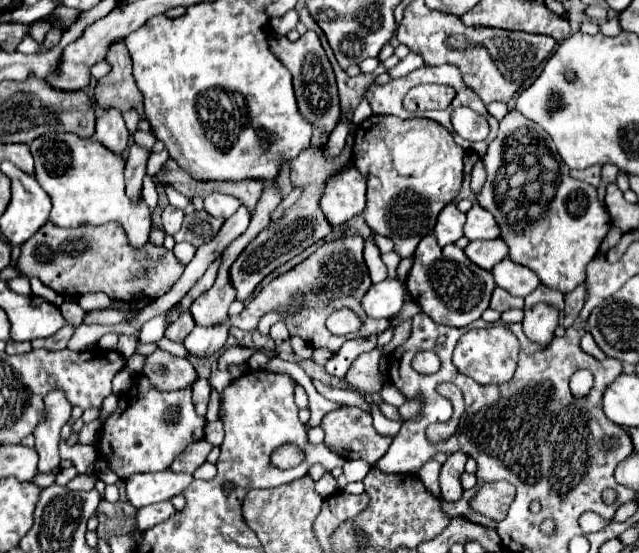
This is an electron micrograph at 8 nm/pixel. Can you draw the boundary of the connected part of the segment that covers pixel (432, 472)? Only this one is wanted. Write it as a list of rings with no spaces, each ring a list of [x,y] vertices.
[[[434,460],[426,462],[426,464],[418,470],[418,476],[426,482],[428,490],[430,490],[434,496],[438,496],[438,494],[440,494],[440,486],[438,486],[438,472],[440,472],[440,464],[438,464],[438,462],[434,462]]]

